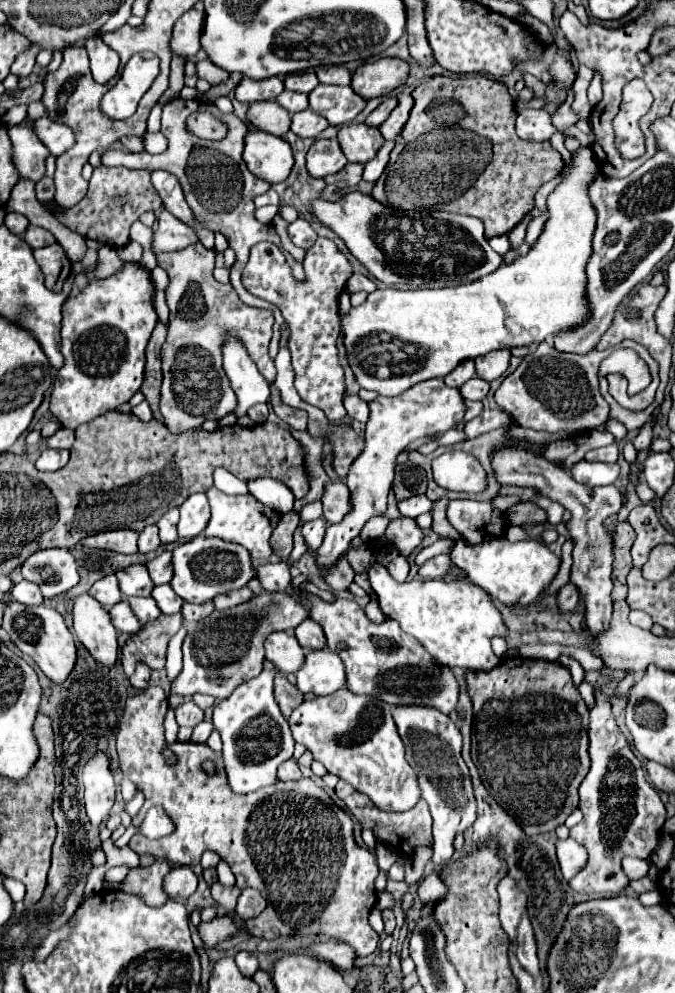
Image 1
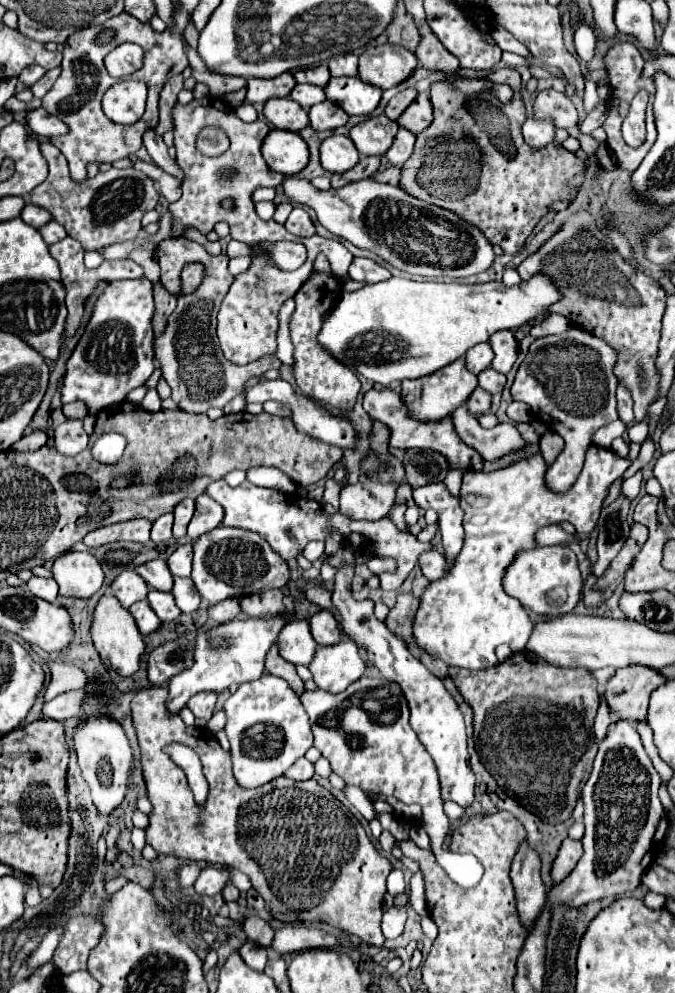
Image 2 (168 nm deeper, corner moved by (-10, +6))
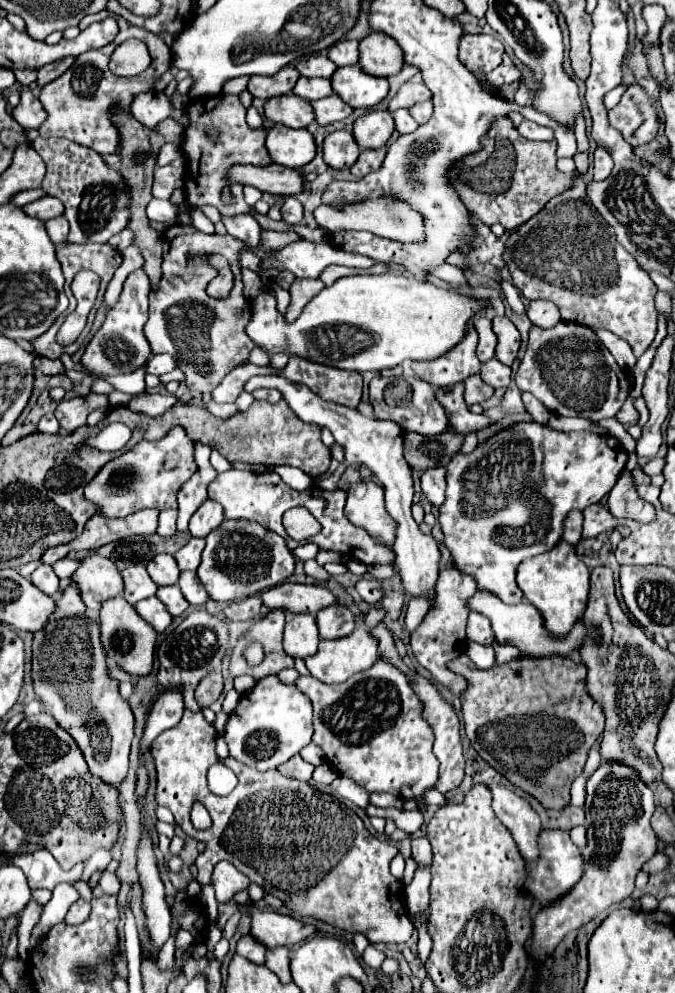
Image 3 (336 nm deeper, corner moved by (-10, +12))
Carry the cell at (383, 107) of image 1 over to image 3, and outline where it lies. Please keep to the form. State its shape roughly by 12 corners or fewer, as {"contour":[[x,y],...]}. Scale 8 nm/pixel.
{"contour":[[404,83],[392,97],[388,111],[428,101],[424,83]]}

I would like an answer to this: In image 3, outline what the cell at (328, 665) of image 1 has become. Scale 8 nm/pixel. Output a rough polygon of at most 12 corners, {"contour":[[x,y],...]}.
{"contour":[[370,607],[360,629],[320,641],[306,667],[318,681],[344,683],[372,667],[378,645],[368,631],[384,617]]}

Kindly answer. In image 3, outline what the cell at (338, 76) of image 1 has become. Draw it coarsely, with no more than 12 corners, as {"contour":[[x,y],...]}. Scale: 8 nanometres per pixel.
{"contour":[[338,41],[328,49],[338,67],[358,63],[358,41]]}

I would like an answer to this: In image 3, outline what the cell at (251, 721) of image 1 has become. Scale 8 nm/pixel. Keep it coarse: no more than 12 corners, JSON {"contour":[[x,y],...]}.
{"contour":[[266,675],[240,697],[230,757],[268,771],[312,741],[310,699]]}

